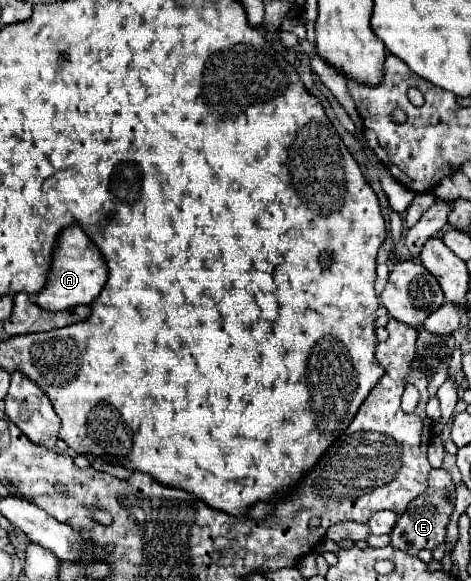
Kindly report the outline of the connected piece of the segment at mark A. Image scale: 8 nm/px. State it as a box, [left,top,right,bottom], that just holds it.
[33,225,107,311]

